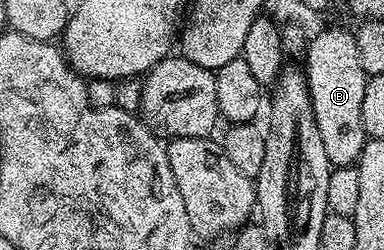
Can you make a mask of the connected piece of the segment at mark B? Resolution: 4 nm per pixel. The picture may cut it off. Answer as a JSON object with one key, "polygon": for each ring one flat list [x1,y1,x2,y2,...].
{"polygon":[[324,29,308,45,308,62,302,65,308,79,308,90,314,107,314,119,318,123,318,132,322,134,322,143,326,146,326,159,334,167,355,166,364,150,364,128,362,127,362,95,366,91,368,77,358,59,356,35,349,29]]}

